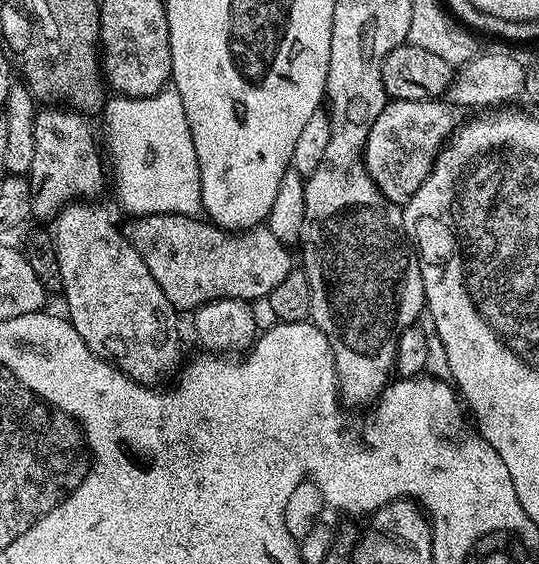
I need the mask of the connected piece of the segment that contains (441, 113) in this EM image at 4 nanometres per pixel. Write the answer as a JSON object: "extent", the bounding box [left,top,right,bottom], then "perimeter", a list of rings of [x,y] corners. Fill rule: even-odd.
{"extent":[363,98,461,206],"perimeter":[[[439,98],[426,100],[388,99],[385,110],[377,114],[373,130],[363,147],[363,164],[373,182],[389,198],[389,202],[405,206],[413,194],[425,182],[425,178],[435,165],[439,151],[447,143],[452,132],[461,123],[460,109]]]}

